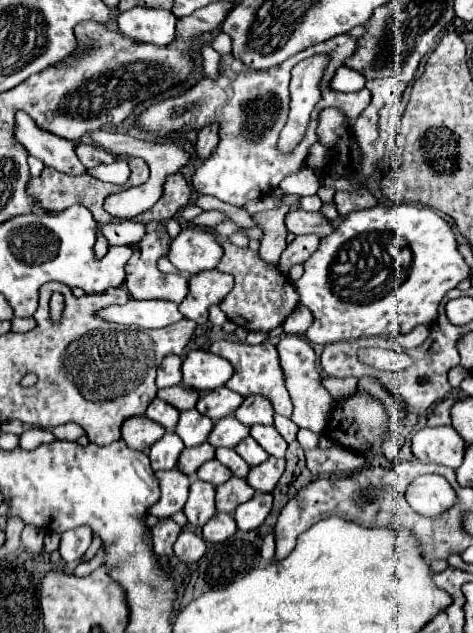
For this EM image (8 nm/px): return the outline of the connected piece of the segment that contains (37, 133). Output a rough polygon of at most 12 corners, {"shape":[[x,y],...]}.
{"shape":[[16,113],[16,139],[46,167],[86,173],[68,139]]}

